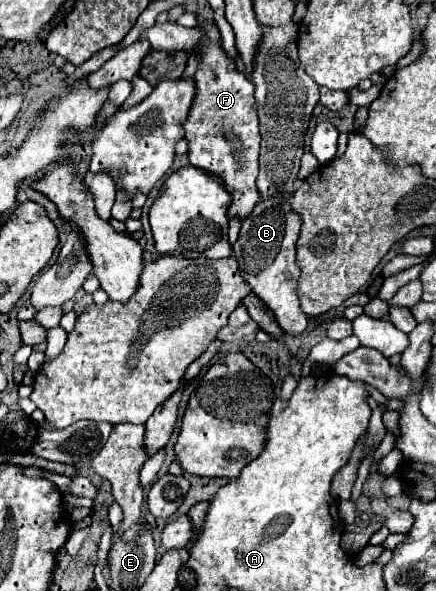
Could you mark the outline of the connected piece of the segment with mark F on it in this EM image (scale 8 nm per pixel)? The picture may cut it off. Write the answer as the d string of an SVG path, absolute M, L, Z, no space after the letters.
M202 23L200 31L202 31L200 41L194 47L194 53L198 55L198 69L194 73L196 95L188 119L184 121L188 159L190 165L222 179L226 191L230 191L232 195L232 203L228 207L228 219L232 217L246 219L252 213L254 205L260 201L256 189L260 133L258 133L254 85L246 79L244 73L236 69L236 63L226 55L216 25Z

